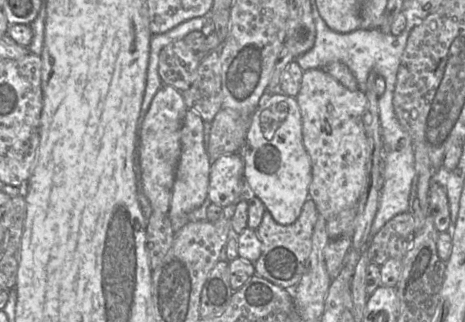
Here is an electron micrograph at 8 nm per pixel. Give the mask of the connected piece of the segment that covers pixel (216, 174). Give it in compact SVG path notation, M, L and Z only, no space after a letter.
M240 152L225 154L212 161L208 198L224 208L237 205L244 199L247 186L244 179L244 160Z

